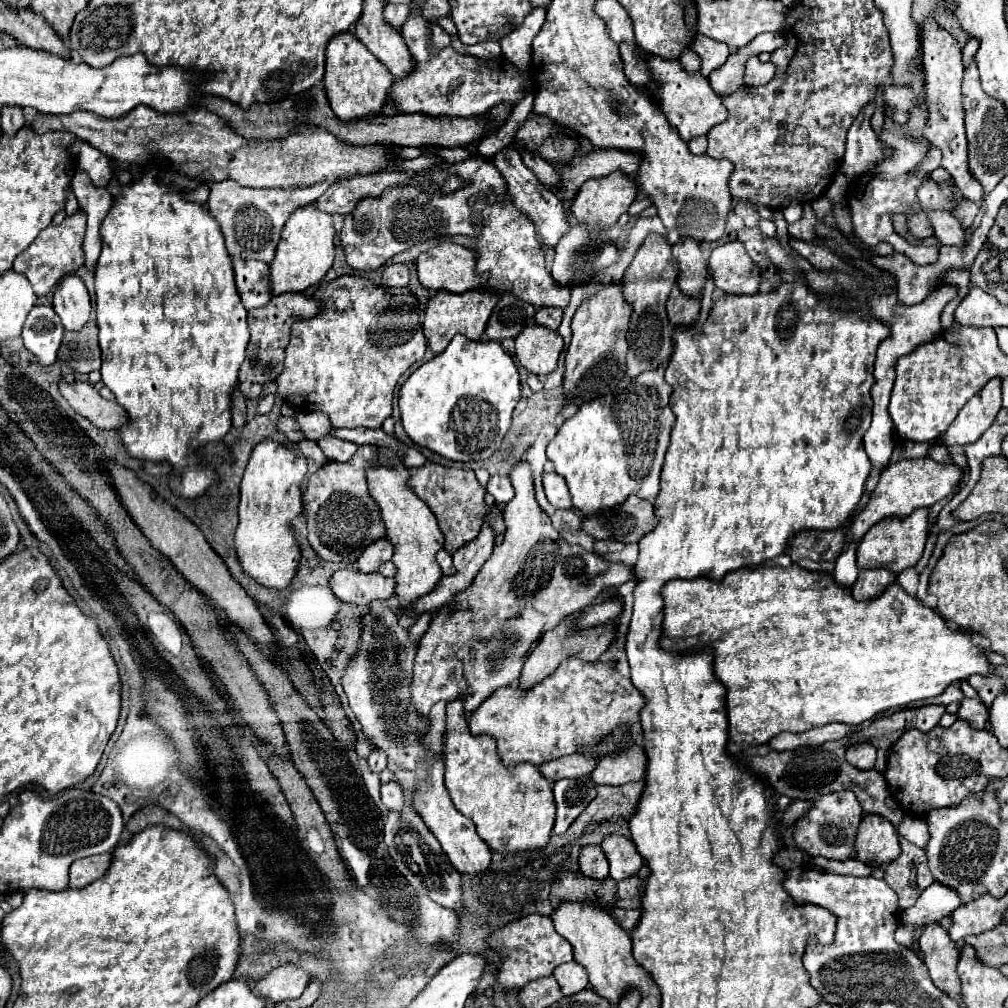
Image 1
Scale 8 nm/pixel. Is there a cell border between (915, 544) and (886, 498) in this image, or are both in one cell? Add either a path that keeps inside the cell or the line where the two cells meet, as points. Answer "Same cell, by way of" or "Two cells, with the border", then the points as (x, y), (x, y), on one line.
Two cells, with the border (857, 542), (861, 541), (861, 538), (875, 524), (885, 520), (885, 518), (902, 518), (910, 516), (919, 508), (928, 509)

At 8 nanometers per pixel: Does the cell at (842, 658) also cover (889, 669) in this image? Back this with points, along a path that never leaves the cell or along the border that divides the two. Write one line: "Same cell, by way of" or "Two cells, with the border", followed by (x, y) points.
Same cell, by way of (867, 666)

